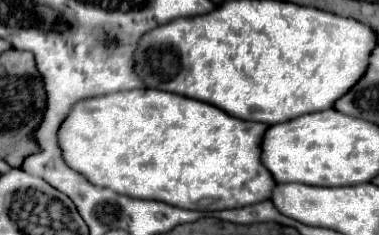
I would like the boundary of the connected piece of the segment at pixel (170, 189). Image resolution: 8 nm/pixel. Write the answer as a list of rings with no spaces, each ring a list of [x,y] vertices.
[[[137,88],[77,102],[77,106],[65,116],[61,130],[57,130],[57,144],[61,146],[67,166],[79,170],[95,186],[111,188],[129,198],[161,200],[177,208],[209,212],[257,204],[271,196],[275,180],[261,164],[261,138],[267,128],[269,126],[261,122],[233,118],[199,100],[161,90]]]

